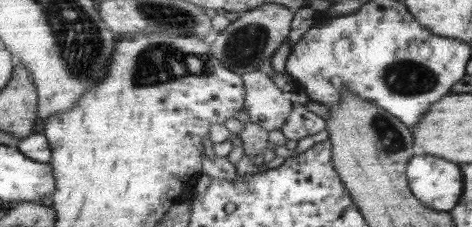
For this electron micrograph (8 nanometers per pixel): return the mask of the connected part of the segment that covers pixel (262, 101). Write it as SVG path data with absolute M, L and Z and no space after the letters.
M260 69L241 76L246 86L246 103L243 111L248 113L251 122L264 130L279 130L293 109L291 93L280 90L272 78Z

